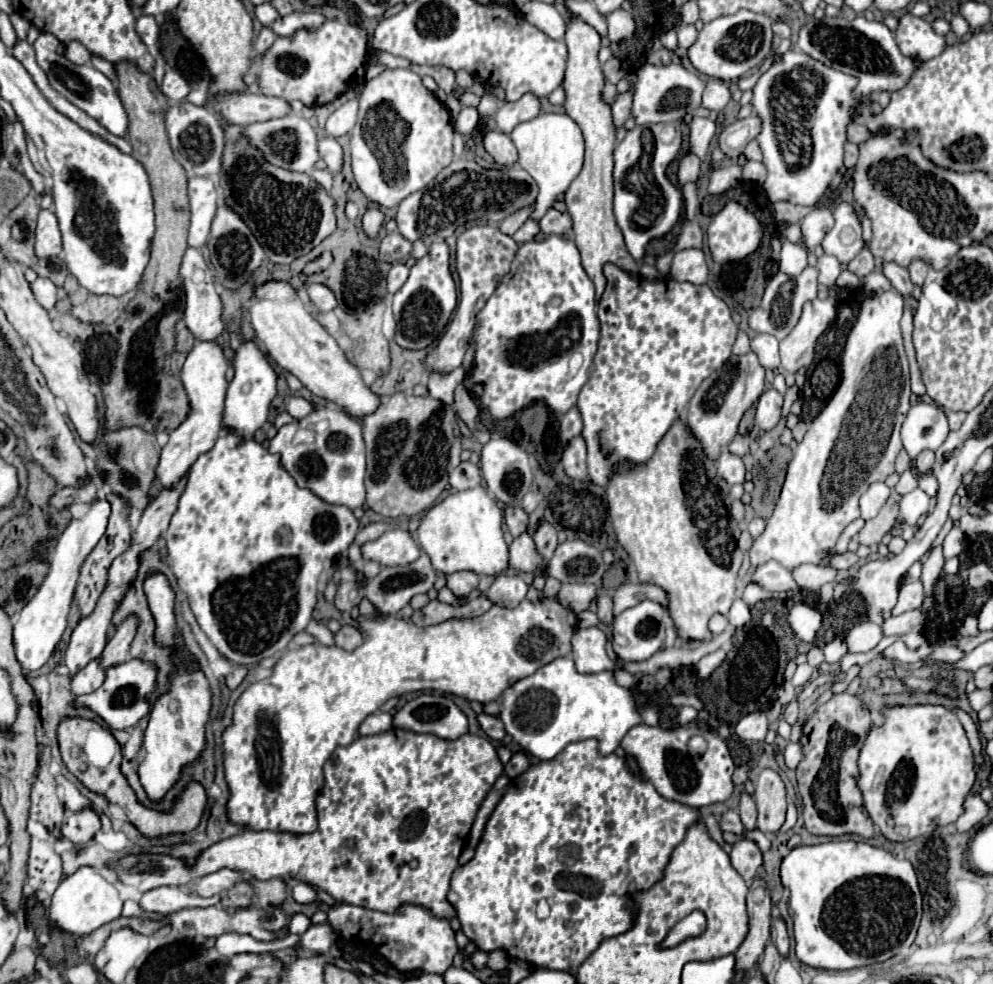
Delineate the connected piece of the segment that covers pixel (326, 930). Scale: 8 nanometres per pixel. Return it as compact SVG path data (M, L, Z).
M319 924L319 926L309 926L309 930L305 934L301 934L301 940L297 944L299 950L309 950L313 954L321 954L325 952L329 946L333 946L337 942L335 932L331 930L331 926Z

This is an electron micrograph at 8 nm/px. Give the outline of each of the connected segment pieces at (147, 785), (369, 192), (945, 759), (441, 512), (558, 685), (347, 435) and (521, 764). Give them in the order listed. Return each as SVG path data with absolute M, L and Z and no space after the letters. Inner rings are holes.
M195 666L173 674L169 694L161 696L149 714L143 746L147 758L139 768L139 780L151 800L161 800L163 794L177 782L181 766L193 762L205 748L205 722L211 708L211 690L203 672Z
M395 68L395 70L385 70L385 72L381 72L381 74L375 76L373 80L365 82L365 90L363 90L361 96L359 96L359 118L357 118L355 128L351 130L351 156L353 156L353 174L355 174L357 186L361 188L361 192L363 192L369 200L377 202L379 206L383 206L383 208L395 208L395 206L397 206L403 198L407 198L409 194L413 194L413 192L417 192L417 190L423 190L447 164L451 164L451 160L453 160L453 132L455 132L455 128L453 128L449 110L445 108L445 104L441 104L441 102L421 84L421 78L419 78L415 72L405 70L405 68Z
M909 704L909 706L883 706L883 722L871 724L863 748L859 752L859 780L857 786L863 794L863 804L875 828L891 842L911 840L931 834L939 826L955 822L963 812L963 804L971 794L977 780L973 752L963 724L953 710L941 704Z
M483 486L449 494L433 506L417 528L417 542L431 558L437 572L453 574L469 570L475 574L497 576L509 570L509 546L503 538L503 510Z
M571 656L555 658L553 662L541 666L535 674L517 680L515 684L507 686L499 698L501 714L499 718L505 724L505 732L531 756L537 760L553 760L571 740L589 740L595 738L599 742L599 754L607 756L615 752L621 738L629 732L629 728L641 724L641 716L635 708L633 694L619 686L613 680L611 672L597 672L597 674L581 674L575 670Z
M321 408L307 418L281 426L277 436L269 442L269 452L279 452L283 466L295 476L301 488L313 490L329 504L343 504L347 508L363 506L365 502L365 444L361 436L361 424L341 410ZM299 430L311 430L315 442L297 442Z
M519 752L519 754L513 754L513 758L511 758L509 764L505 766L505 774L507 774L509 778L515 778L515 776L523 774L527 768L529 768L529 760L527 760L527 756L525 756L523 752Z

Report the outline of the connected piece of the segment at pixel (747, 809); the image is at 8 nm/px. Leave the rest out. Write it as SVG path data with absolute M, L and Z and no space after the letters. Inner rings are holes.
M743 792L741 798L739 798L739 814L741 814L743 826L747 830L753 830L755 828L755 820L757 820L757 808L755 808L755 800L747 792Z

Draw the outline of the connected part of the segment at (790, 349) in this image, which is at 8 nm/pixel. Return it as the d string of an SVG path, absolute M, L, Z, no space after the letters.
M815 298L803 306L803 314L791 334L781 342L781 368L785 372L797 372L801 366L813 362L813 348L817 338L837 318L837 306L831 298Z

